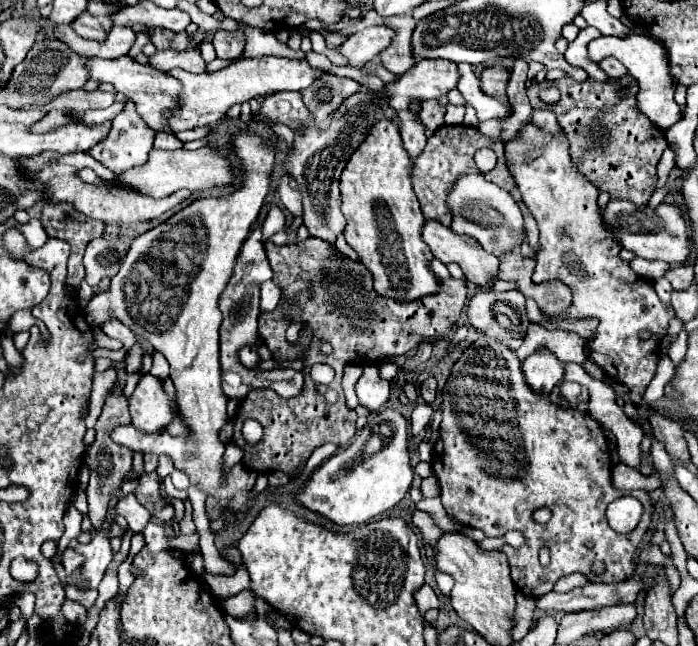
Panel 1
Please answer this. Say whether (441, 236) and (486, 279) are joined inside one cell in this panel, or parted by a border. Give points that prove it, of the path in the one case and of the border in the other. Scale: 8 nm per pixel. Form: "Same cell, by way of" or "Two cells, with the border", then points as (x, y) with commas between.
Same cell, by way of (467, 254)

